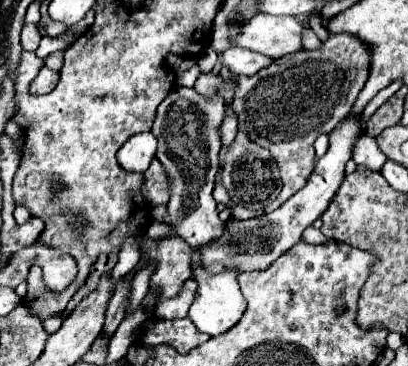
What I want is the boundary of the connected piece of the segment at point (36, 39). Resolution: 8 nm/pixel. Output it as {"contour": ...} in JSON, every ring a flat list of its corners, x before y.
{"contour":[[26,23,24,29,22,29,22,47,24,47,24,51,36,51,38,45,40,45,40,39,42,39,42,35,40,35,38,27,32,25,32,23]]}

